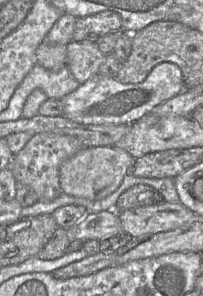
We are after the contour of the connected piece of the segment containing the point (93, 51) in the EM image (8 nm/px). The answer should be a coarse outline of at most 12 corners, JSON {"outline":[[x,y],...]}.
{"outline":[[72,40],[66,65],[79,84],[99,73],[106,55]]}

